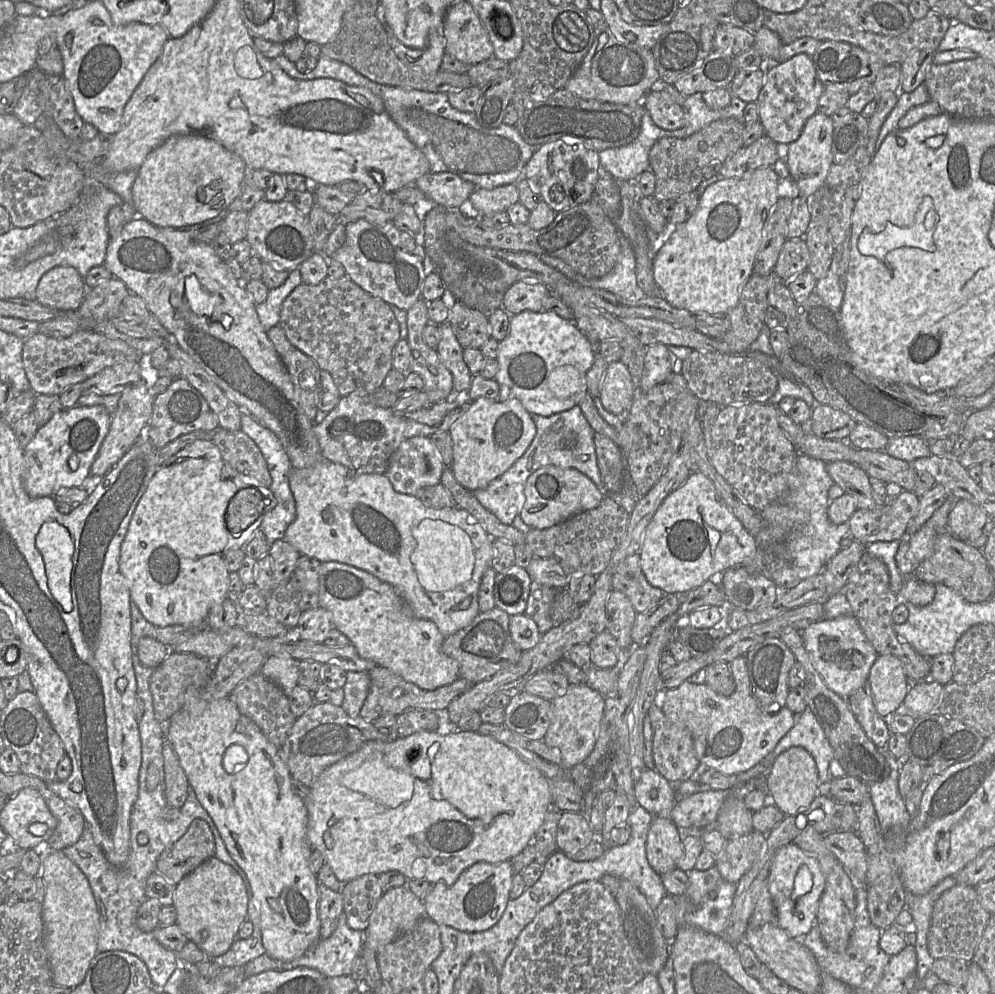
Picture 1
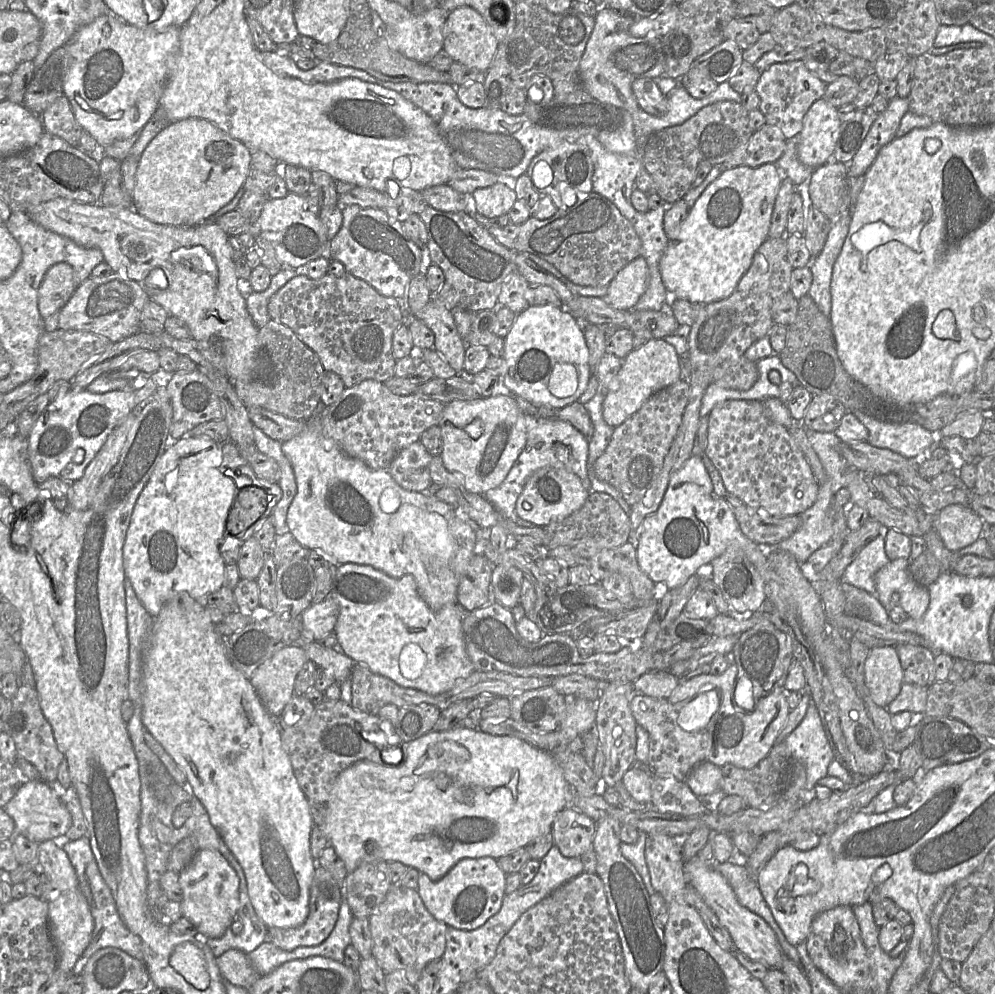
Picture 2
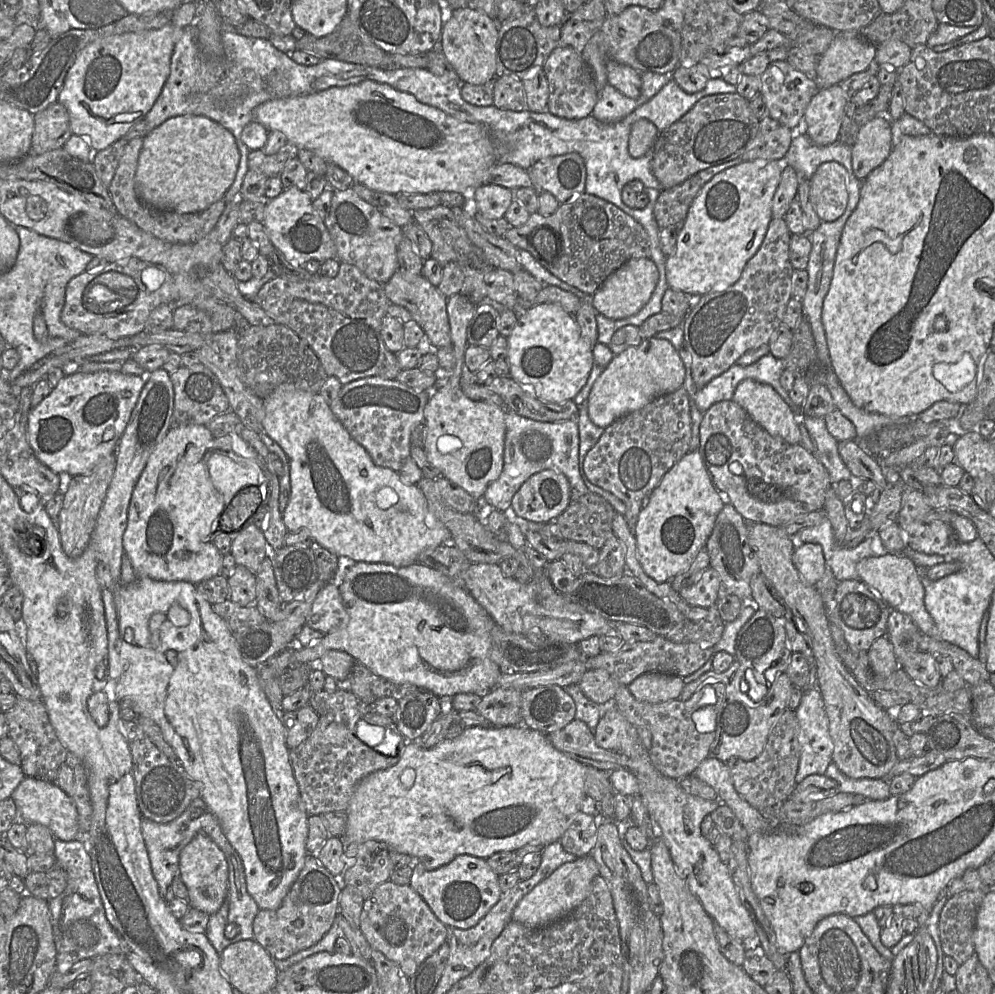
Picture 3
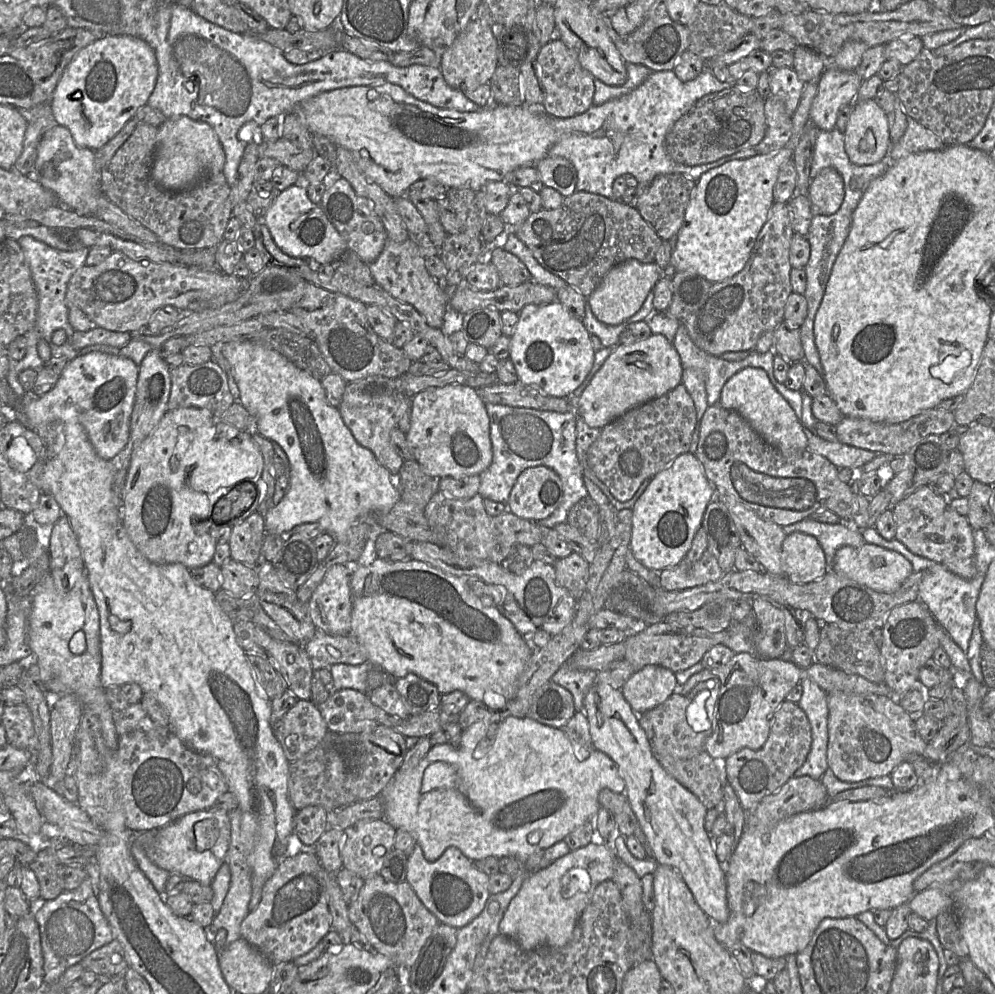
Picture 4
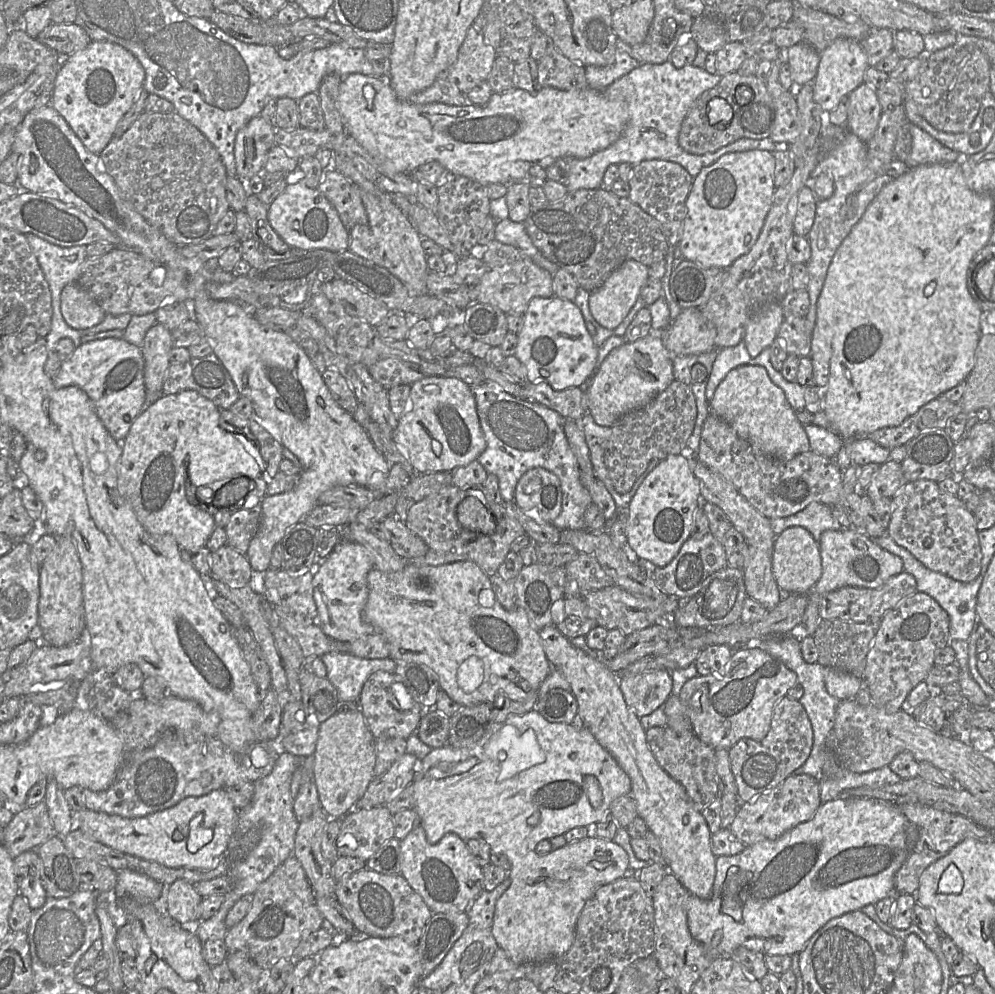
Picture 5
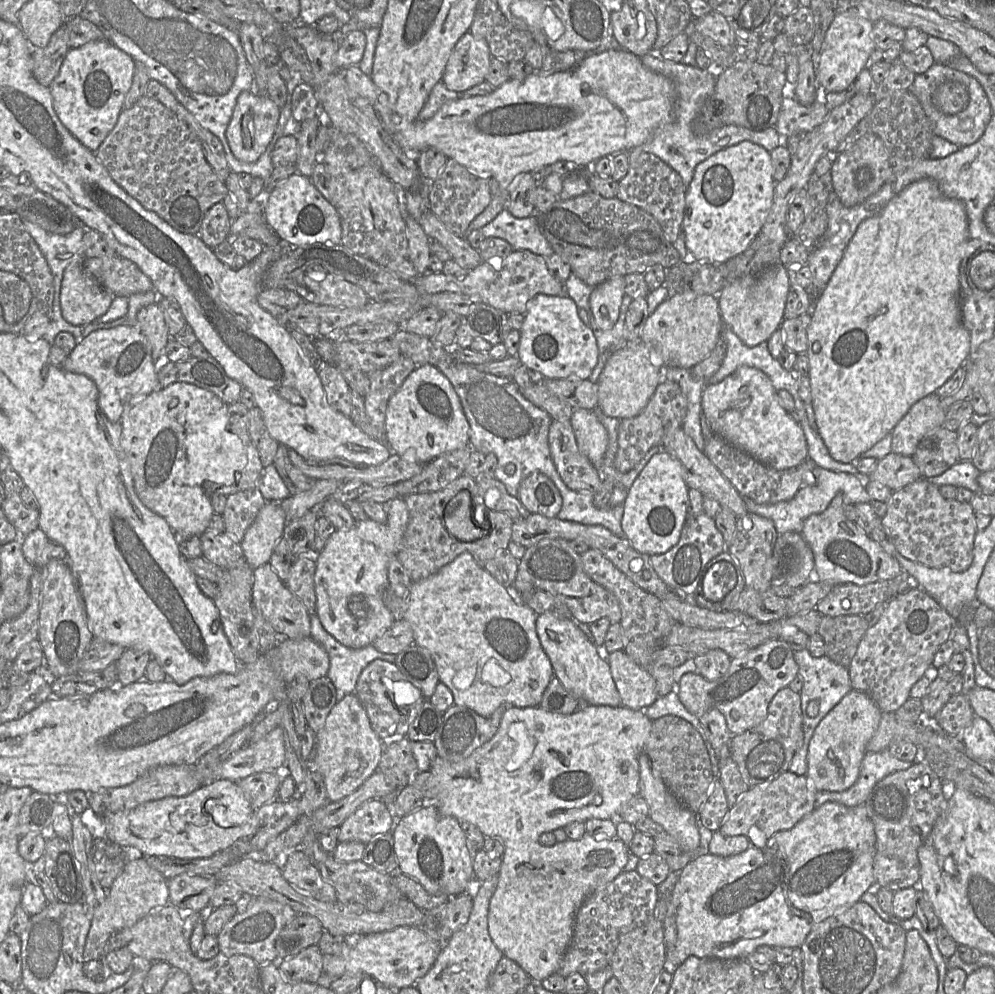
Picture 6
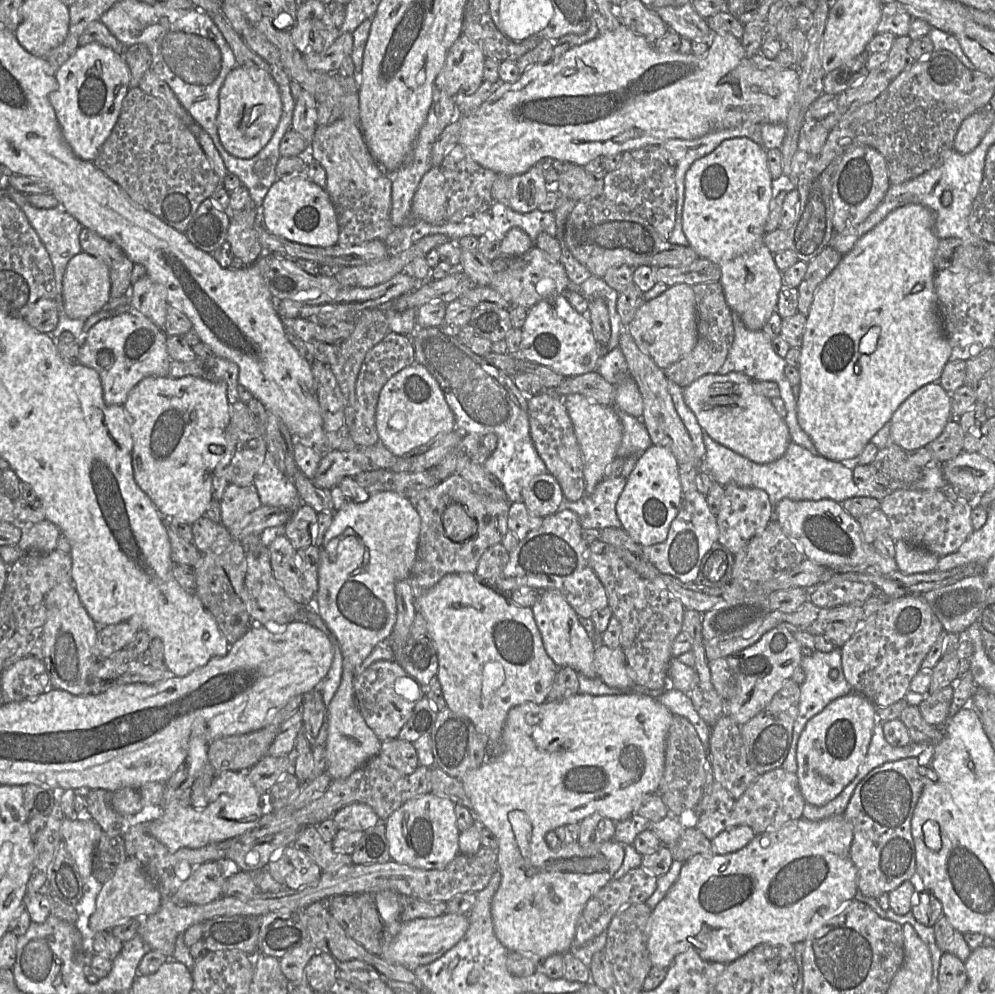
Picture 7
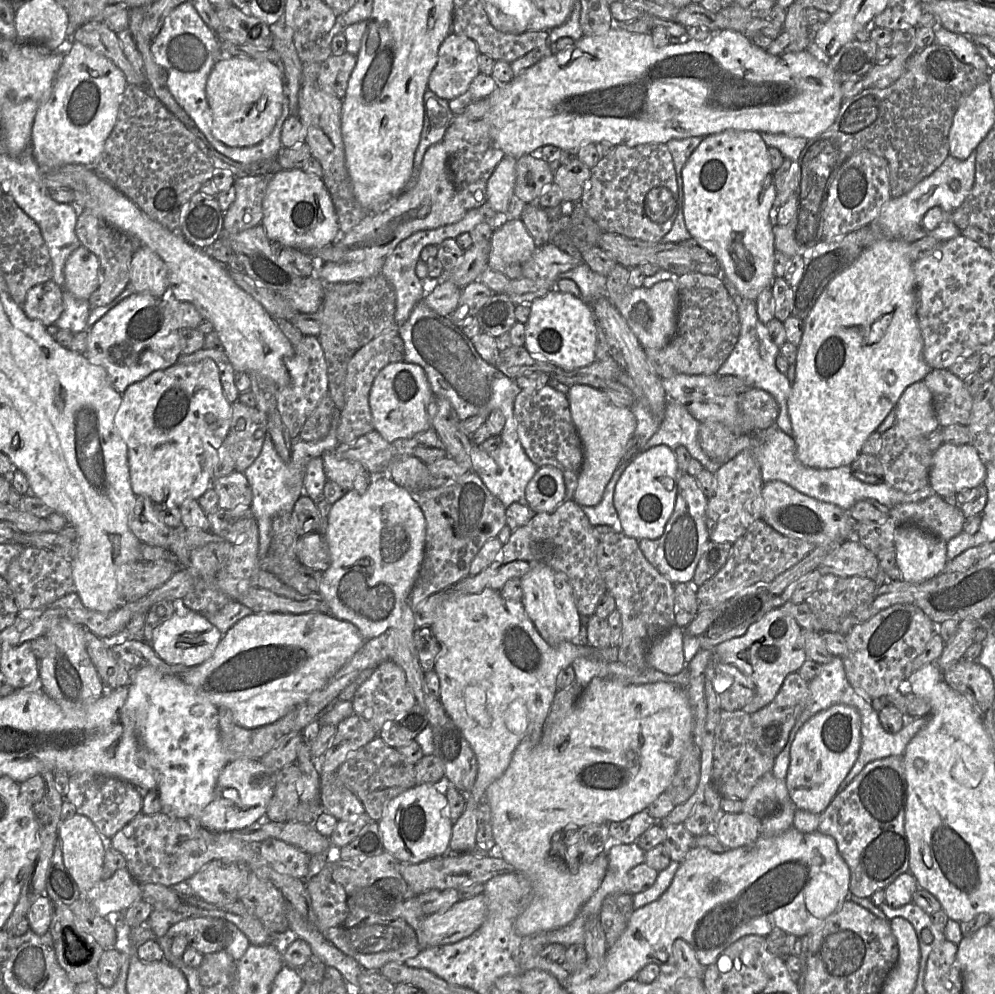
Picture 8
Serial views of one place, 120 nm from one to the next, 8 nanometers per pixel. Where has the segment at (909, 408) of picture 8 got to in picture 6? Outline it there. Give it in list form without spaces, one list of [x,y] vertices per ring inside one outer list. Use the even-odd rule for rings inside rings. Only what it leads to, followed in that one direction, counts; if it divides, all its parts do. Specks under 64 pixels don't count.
[[[932,393],[914,403],[892,430],[891,451],[911,456],[919,442],[931,430],[942,427],[946,412],[940,406],[940,397]]]

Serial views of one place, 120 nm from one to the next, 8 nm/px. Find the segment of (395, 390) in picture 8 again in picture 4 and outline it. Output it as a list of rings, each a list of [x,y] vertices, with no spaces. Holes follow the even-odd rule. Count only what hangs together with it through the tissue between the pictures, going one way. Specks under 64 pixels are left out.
[[[450,384],[429,387],[411,397],[411,421],[406,441],[422,470],[435,478],[480,474],[492,462],[490,420],[485,403],[471,387]]]

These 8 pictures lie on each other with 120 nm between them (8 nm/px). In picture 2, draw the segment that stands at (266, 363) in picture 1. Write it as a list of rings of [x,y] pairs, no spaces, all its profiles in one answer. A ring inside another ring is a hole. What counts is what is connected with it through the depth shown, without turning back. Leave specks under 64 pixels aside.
[[[55,198],[27,208],[25,211],[37,224],[65,236],[76,244],[101,250],[104,262],[113,272],[125,275],[141,285],[149,299],[161,305],[170,316],[181,319],[188,327],[191,338],[198,341],[217,340],[222,348],[225,374],[230,379],[248,382],[261,377],[265,363],[258,328],[246,308],[244,296],[238,288],[234,261],[230,258],[229,235],[214,221],[198,225],[175,227],[154,223],[133,208],[109,207],[101,204],[79,203],[66,198]],[[161,269],[167,279],[165,288],[148,283],[152,270]]]

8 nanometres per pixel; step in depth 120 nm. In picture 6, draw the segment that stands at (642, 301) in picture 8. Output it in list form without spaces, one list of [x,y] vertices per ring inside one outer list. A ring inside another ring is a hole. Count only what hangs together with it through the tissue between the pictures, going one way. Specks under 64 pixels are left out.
[[[683,291],[668,297],[649,315],[640,339],[648,346],[654,366],[691,369],[713,351],[723,326],[717,296]]]

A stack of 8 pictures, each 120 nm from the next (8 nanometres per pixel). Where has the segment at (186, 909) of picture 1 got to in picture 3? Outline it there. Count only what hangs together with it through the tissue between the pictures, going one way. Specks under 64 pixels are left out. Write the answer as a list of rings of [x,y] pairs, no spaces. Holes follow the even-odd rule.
[[[197,834],[180,852],[178,876],[188,889],[188,904],[209,916],[216,913],[227,899],[229,869],[226,857],[206,834]]]

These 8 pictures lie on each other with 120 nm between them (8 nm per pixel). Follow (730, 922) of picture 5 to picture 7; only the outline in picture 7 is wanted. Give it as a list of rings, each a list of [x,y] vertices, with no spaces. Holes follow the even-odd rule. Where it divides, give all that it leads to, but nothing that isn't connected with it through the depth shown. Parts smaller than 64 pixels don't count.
[[[843,814],[835,815],[820,821],[810,821],[800,818],[788,822],[779,829],[771,829],[755,838],[744,848],[729,854],[697,854],[683,863],[679,877],[667,892],[665,897],[652,910],[648,921],[647,948],[653,967],[668,969],[678,954],[690,948],[695,948],[700,958],[707,962],[728,964],[761,944],[782,946],[804,942],[810,935],[821,928],[845,904],[854,899],[858,890],[857,869],[850,856],[853,840],[853,828]]]

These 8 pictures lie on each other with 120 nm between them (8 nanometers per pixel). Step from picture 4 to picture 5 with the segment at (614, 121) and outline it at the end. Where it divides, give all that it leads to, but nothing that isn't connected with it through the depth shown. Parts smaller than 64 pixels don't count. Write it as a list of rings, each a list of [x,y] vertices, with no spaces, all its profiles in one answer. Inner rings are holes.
[[[671,61],[661,64],[640,64],[628,74],[608,86],[603,94],[614,101],[625,102],[629,120],[620,137],[609,147],[584,159],[563,158],[570,167],[567,181],[568,192],[579,189],[598,189],[602,186],[603,175],[611,164],[627,162],[632,166],[644,160],[665,160],[681,165],[693,178],[702,168],[710,166],[722,155],[730,152],[765,150],[774,153],[777,144],[770,138],[742,138],[715,152],[693,155],[684,151],[678,143],[681,125],[693,104],[706,90],[715,87],[722,76],[710,74],[704,68],[686,65],[676,68]]]

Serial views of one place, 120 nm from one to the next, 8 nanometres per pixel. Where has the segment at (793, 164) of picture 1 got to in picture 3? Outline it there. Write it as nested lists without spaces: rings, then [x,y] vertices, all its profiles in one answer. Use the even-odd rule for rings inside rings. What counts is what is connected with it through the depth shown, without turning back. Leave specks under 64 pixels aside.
[[[839,84],[821,88],[810,100],[804,113],[805,131],[818,146],[838,141],[844,109],[851,97]]]

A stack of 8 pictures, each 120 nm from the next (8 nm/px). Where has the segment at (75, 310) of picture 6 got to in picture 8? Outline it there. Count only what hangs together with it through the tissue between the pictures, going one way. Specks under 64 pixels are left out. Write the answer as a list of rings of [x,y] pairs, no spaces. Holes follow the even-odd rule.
[[[80,245],[66,260],[64,290],[80,300],[88,300],[99,286],[100,264],[98,257]]]

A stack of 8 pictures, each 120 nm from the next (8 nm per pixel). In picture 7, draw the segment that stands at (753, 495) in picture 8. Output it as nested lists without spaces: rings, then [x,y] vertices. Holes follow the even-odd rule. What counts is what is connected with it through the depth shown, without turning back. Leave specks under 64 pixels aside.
[[[728,484],[724,486],[724,497],[716,515],[719,530],[717,542],[736,555],[746,547],[752,537],[766,528],[771,519],[774,519],[774,507],[764,490]]]

